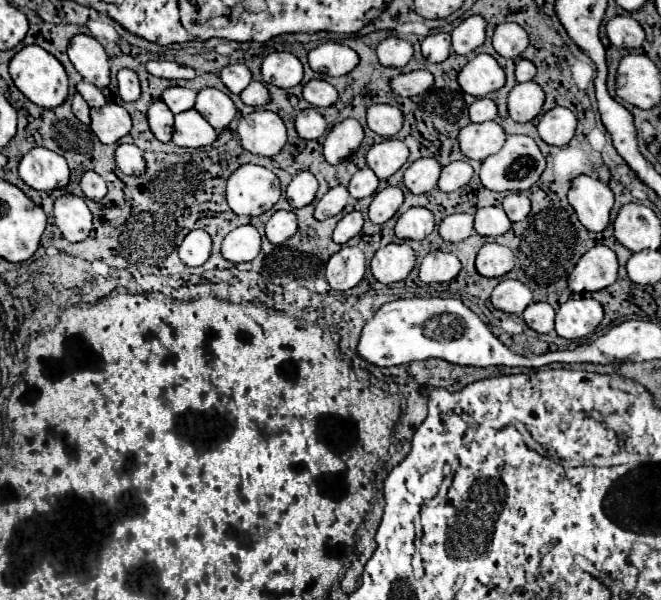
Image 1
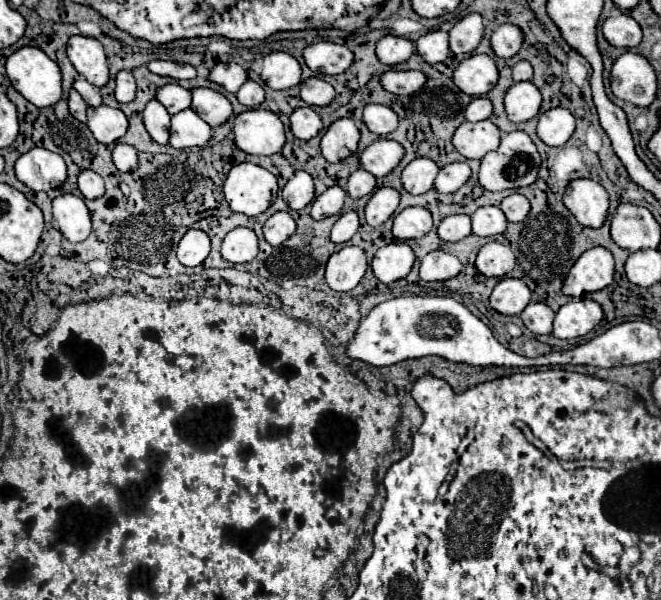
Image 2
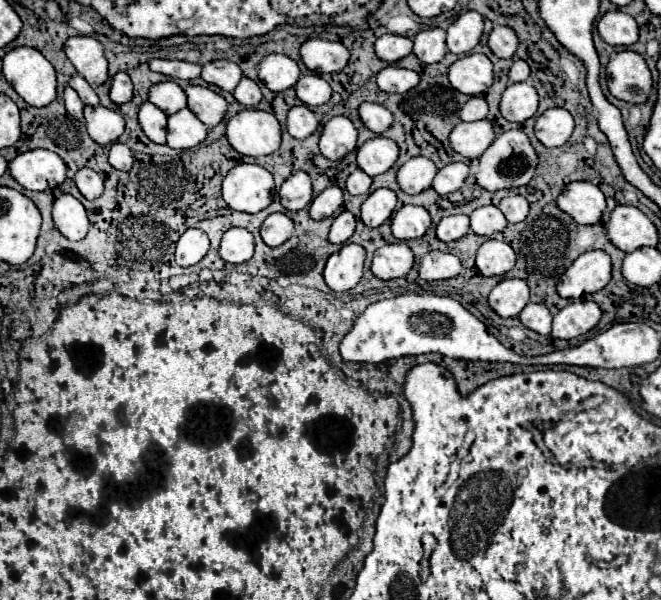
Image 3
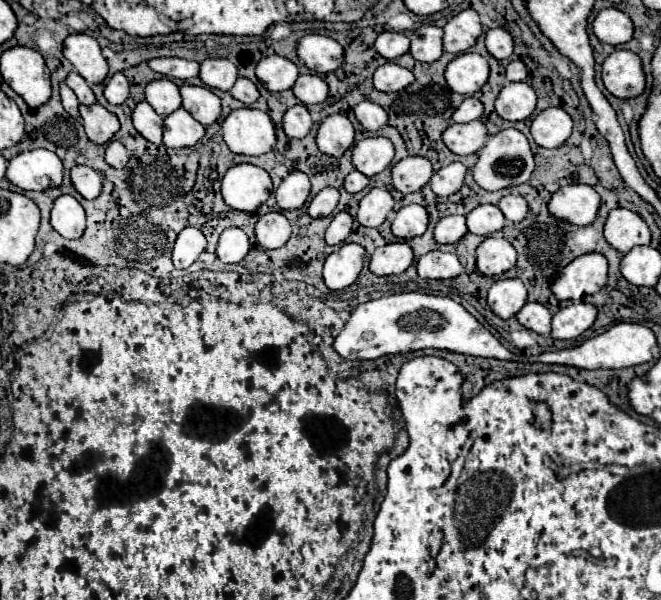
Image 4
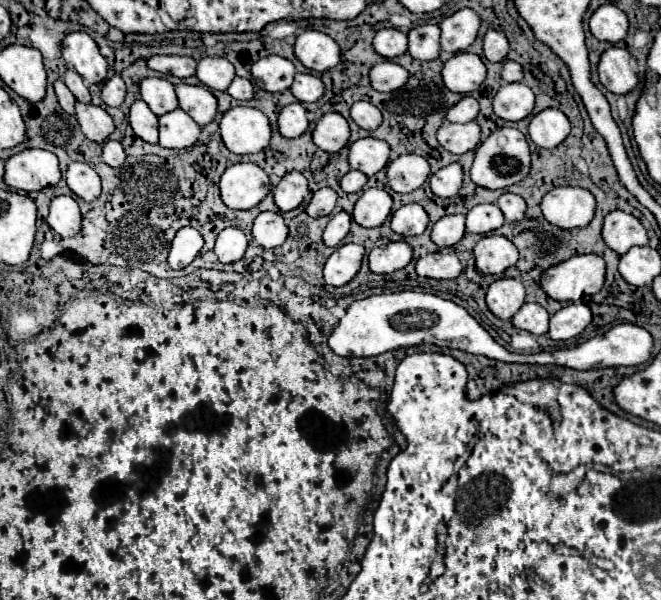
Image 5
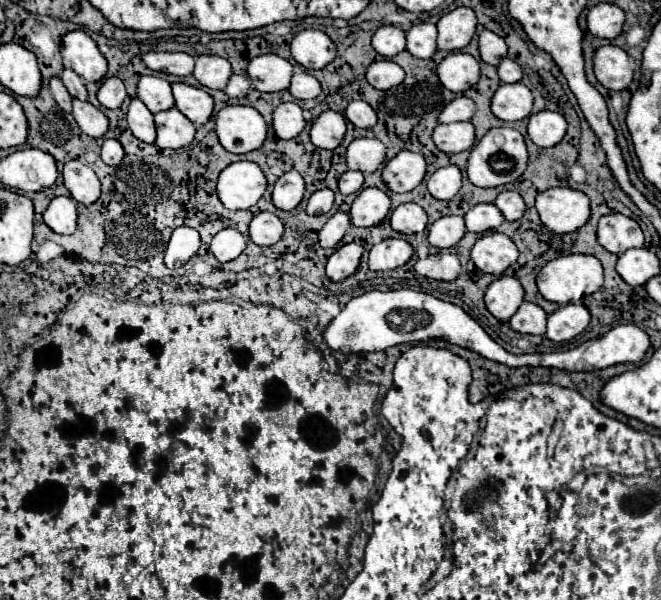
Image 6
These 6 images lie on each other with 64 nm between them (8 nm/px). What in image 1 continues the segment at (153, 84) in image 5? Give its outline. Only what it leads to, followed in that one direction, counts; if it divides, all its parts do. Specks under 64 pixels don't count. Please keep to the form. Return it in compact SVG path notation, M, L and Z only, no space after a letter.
M172 86L162 94L162 100L166 102L166 106L178 114L178 112L186 112L190 108L194 108L196 104L196 90L190 88L180 88L180 86Z

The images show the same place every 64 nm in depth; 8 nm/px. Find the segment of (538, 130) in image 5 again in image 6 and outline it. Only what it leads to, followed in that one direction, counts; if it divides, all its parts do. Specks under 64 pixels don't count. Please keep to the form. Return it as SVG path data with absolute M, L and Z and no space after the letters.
M542 110L530 116L528 138L540 148L550 148L550 146L556 146L564 138L566 128L568 124L560 112Z

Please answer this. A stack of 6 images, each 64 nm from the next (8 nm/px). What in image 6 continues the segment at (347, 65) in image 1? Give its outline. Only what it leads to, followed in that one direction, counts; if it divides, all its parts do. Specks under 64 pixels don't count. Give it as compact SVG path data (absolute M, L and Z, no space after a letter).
M302 30L292 40L292 58L306 70L322 70L336 58L336 46L320 30Z

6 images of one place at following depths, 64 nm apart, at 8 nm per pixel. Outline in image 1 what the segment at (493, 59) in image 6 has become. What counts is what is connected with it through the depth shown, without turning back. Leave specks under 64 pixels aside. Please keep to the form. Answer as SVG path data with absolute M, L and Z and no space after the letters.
M504 22L496 28L494 38L492 38L494 50L504 56L504 58L518 58L530 44L528 34L524 32L524 28L520 28L520 24L514 22Z

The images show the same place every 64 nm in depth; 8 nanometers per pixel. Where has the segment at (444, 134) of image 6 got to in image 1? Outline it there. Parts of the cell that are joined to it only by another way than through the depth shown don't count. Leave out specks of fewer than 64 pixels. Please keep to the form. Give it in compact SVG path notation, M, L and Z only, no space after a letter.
M482 122L482 124L468 124L460 130L458 142L462 152L470 160L486 160L488 156L496 154L506 140L504 128L496 122Z

